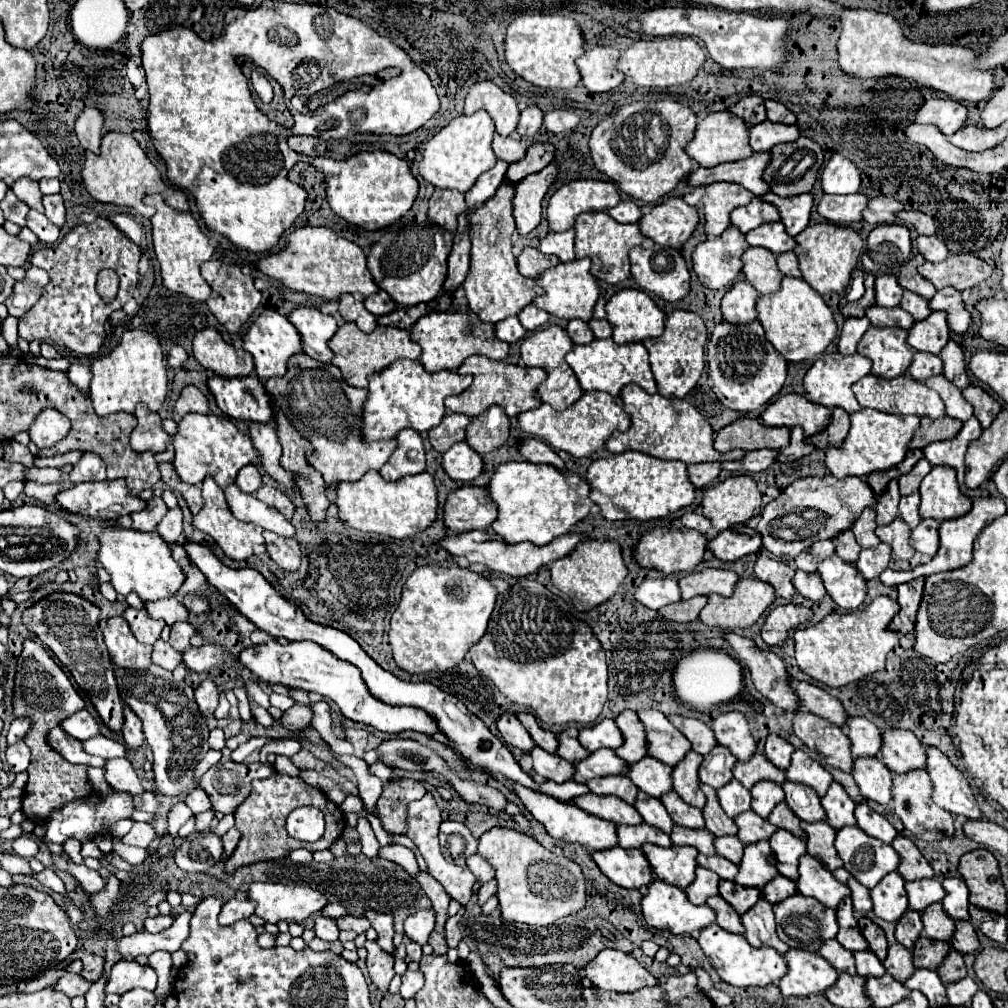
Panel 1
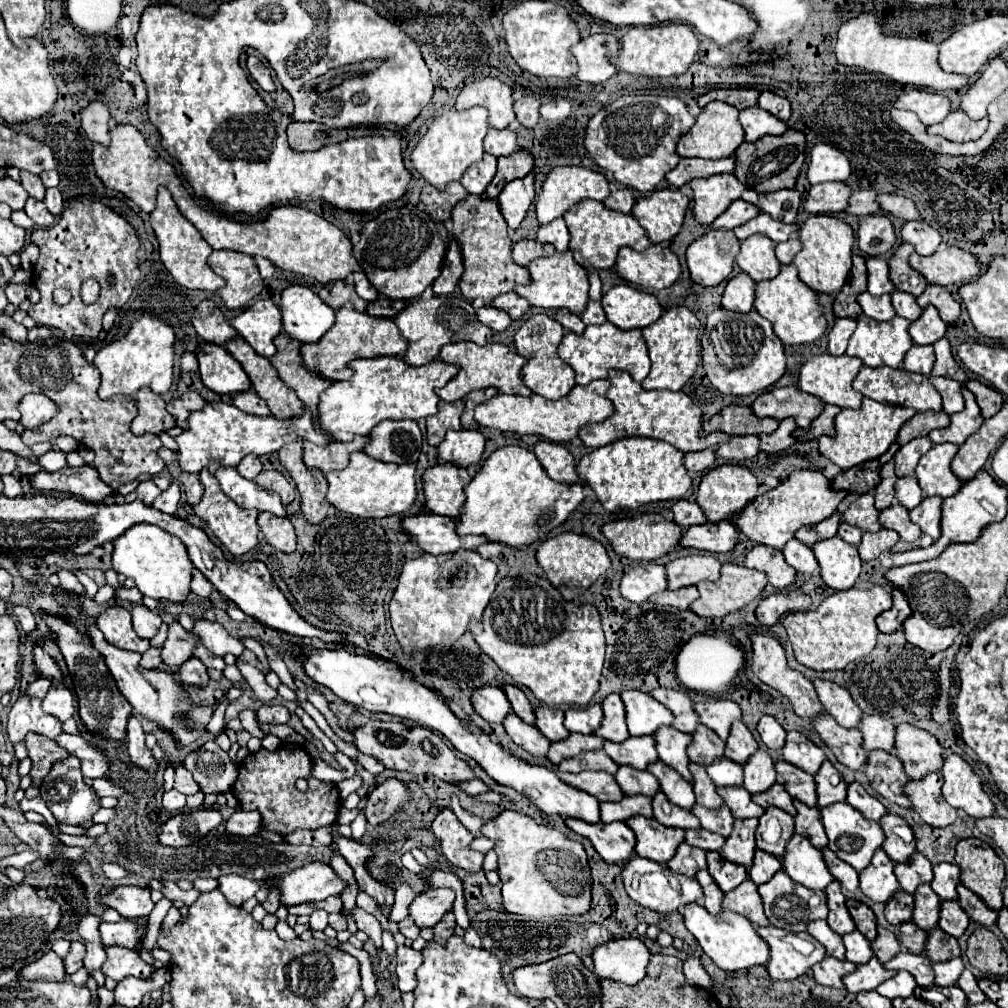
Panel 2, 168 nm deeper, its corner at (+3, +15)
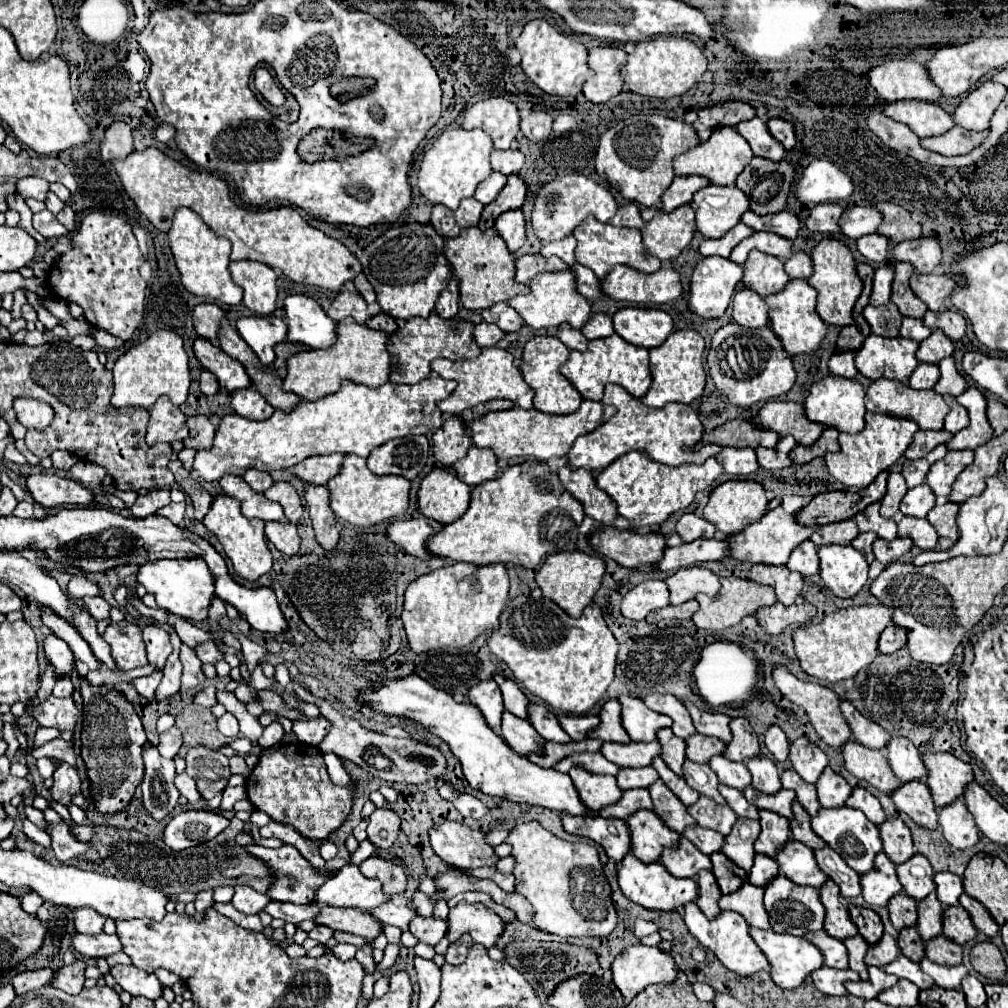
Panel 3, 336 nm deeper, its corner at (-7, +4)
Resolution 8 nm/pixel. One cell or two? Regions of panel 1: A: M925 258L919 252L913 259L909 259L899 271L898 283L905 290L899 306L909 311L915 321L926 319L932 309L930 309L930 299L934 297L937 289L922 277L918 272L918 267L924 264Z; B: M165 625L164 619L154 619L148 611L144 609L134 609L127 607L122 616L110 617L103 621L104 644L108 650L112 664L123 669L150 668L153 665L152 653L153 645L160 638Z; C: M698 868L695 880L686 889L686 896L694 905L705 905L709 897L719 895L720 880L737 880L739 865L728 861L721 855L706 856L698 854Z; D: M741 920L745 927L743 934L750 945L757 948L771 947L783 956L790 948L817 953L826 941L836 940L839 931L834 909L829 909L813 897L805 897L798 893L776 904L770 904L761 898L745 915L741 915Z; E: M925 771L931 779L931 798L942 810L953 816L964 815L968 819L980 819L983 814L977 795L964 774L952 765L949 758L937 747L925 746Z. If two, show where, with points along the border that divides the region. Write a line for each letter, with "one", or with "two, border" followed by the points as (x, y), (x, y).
A: two, border (905, 290), (913, 290), (929, 299)
B: two, border (121, 617), (125, 620), (131, 633), (137, 640), (152, 646)
C: two, border (698, 866), (708, 868), (720, 879)
D: two, border (773, 904), (772, 909), (776, 933), (790, 947)
E: one

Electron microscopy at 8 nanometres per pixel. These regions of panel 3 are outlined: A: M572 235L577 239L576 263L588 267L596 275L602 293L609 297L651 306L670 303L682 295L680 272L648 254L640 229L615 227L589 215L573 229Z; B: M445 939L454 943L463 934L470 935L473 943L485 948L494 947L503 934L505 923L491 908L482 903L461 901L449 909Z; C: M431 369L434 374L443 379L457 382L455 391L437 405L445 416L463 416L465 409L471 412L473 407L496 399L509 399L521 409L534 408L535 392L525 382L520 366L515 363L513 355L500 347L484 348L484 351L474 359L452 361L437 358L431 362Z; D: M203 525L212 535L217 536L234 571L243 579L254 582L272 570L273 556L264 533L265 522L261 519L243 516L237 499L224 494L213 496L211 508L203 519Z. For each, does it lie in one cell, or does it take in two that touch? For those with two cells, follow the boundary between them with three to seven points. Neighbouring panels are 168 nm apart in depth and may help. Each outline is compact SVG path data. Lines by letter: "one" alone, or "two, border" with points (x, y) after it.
A: two, border (663, 265), (653, 272), (644, 272), (632, 266), (619, 263), (600, 280)
B: one
C: one
D: one

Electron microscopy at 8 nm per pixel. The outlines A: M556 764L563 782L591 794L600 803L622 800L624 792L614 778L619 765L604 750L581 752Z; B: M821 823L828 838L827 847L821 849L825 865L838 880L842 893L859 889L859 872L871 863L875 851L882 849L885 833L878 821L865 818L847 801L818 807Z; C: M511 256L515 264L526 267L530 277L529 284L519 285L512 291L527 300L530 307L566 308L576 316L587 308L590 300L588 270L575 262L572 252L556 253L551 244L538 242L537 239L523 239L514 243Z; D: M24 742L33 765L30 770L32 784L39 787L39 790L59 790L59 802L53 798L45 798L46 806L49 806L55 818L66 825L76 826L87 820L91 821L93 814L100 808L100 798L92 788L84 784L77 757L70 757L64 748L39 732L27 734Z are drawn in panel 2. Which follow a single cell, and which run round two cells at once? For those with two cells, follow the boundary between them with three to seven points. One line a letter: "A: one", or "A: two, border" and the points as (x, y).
A: two, border (560, 771), (575, 772), (591, 769), (604, 770), (613, 775)
B: two, border (827, 847), (840, 859), (846, 861), (857, 873)
C: two, border (555, 253), (537, 257), (525, 266)
D: two, border (69, 757), (64, 756), (57, 759), (42, 778), (39, 787)

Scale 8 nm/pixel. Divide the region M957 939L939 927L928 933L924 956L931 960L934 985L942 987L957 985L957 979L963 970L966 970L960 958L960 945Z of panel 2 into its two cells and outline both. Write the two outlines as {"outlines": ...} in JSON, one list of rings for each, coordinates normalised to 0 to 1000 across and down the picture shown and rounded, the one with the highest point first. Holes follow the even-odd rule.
{"outlines":[[[[927,921],[921,926],[917,938],[917,948],[920,948],[924,955],[938,954],[952,949],[950,931],[936,925],[934,921]]],[[[952,949],[938,954],[924,955],[924,959],[925,964],[927,964],[927,977],[935,979],[949,977],[949,971],[955,962],[958,962]]]]}

